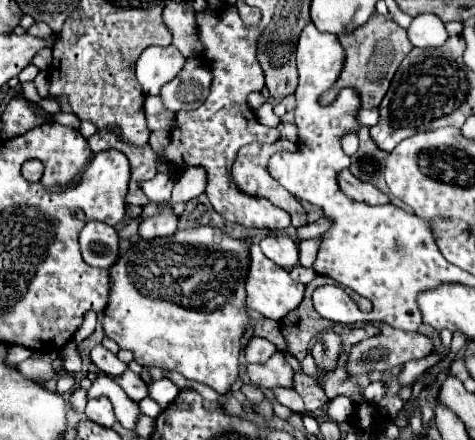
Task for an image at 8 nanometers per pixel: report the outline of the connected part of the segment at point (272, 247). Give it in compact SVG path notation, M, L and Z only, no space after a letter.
M266 236L260 248L266 258L282 268L294 268L298 264L298 244L288 236Z

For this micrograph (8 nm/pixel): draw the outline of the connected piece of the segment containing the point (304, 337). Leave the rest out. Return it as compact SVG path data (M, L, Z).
M317 275L308 286L306 286L306 296L302 300L302 304L292 310L292 314L288 314L280 324L284 324L282 334L288 342L288 350L298 358L304 360L306 356L306 344L318 334L322 332L322 328L328 328L330 324L326 320L320 318L320 314L314 310L312 306L312 294L318 286L339 284L328 276Z

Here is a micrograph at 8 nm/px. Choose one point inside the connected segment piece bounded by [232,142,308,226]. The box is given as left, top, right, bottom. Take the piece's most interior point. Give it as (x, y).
(249, 172)

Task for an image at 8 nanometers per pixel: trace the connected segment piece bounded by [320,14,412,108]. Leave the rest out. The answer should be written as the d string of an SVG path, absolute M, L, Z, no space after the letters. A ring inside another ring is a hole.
M374 14L368 20L368 24L356 28L354 32L344 32L338 38L344 44L344 50L346 50L346 64L344 64L344 70L342 70L340 78L336 80L336 84L320 97L320 103L329 105L331 98L336 97L341 88L352 86L362 96L362 108L378 108L384 94L388 92L390 74L392 76L396 74L400 62L412 50L412 44L406 36L406 30L400 28L394 20L390 20L386 16L380 16L380 14Z

